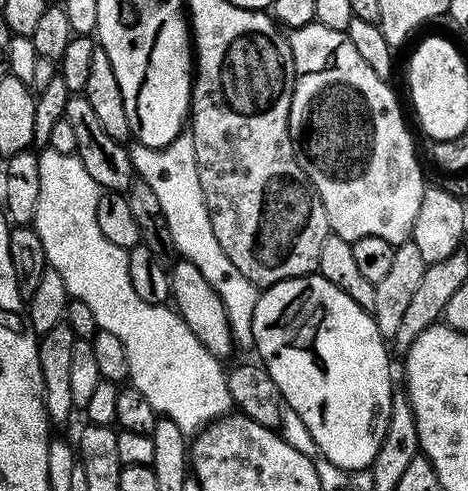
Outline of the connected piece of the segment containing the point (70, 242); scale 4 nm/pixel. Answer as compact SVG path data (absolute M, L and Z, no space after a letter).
M46 147L39 156L39 169L39 202L36 203L32 224L40 235L40 243L44 243L47 266L55 269L60 279L64 279L64 287L73 300L85 303L92 310L99 329L112 331L112 335L117 335L120 343L124 343L124 351L128 354L129 384L134 385L140 395L146 396L159 417L172 419L172 423L176 423L176 427L180 427L180 431L187 435L197 434L211 421L227 416L232 406L226 382L227 370L222 369L223 362L213 357L204 343L192 335L188 323L177 311L166 305L144 303L144 299L136 295L136 287L132 287L132 275L128 275L129 252L116 247L116 243L108 243L96 223L96 203L100 190L96 179L88 175L84 163L80 163L77 155L60 155L60 151Z

